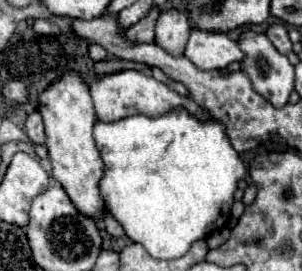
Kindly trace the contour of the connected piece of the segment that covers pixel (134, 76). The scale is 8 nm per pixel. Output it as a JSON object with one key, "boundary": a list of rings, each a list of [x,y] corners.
{"boundary":[[[117,71],[99,77],[97,81],[91,83],[91,97],[95,103],[95,113],[97,119],[103,123],[119,121],[123,117],[131,115],[147,115],[147,117],[159,117],[179,105],[183,105],[189,113],[193,113],[199,119],[209,119],[209,115],[189,97],[181,97],[175,91],[171,91],[165,83],[155,81],[151,75],[145,75],[141,71]]]}

